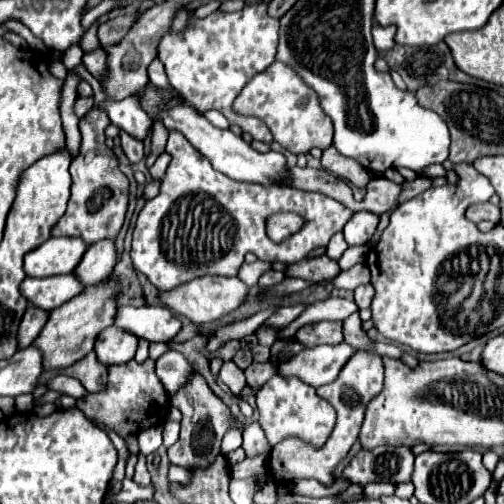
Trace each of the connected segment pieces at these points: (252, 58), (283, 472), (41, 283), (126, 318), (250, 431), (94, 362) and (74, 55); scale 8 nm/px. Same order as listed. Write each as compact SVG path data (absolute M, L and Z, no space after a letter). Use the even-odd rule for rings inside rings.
M260 2L230 14L212 12L202 20L190 18L190 24L184 32L170 32L160 40L158 60L166 68L170 86L180 92L190 106L200 112L216 108L228 118L230 124L238 124L254 140L272 142L272 134L264 122L232 110L236 94L240 94L240 90L258 72L264 72L276 60L280 22L270 18L266 8L266 2Z
M372 352L354 354L344 364L344 370L340 370L340 374L334 382L316 388L316 394L326 398L338 414L336 426L334 426L330 438L328 438L328 442L322 448L312 448L312 446L308 446L308 442L300 442L298 438L286 438L284 442L278 442L272 448L272 454L270 454L270 472L272 472L272 476L278 482L296 480L296 478L316 478L320 484L330 486L334 482L332 472L338 466L338 462L348 454L350 446L356 442L362 420L364 420L364 410L366 410L368 402L382 390L382 382L384 382L382 358L378 354L372 354Z
M60 274L48 278L26 278L20 290L34 306L54 310L80 294L84 290L84 284L76 278L76 274Z
M124 306L118 310L116 326L148 342L168 342L182 328L180 320L166 306Z
M258 423L245 427L242 436L242 448L244 448L246 456L252 458L252 456L258 456L258 454L268 450L268 440L266 440L266 436L264 436L264 432Z
M90 352L84 360L68 366L68 368L64 368L64 370L60 370L58 373L78 378L82 382L82 386L90 394L104 390L104 382L108 382L108 366L100 364L94 352Z
M72 46L72 48L68 48L68 52L64 52L64 60L62 60L68 68L74 68L74 66L78 66L80 62L82 62L82 50L80 48L76 48L76 46Z

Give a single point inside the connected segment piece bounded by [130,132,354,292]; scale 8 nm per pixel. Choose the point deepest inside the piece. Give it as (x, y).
(192, 192)

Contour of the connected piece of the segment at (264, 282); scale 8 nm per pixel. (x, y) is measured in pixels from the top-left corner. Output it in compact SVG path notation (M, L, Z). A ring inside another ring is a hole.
M270 270L263 274L258 281L261 288L269 288L279 284L285 278L285 274L281 271Z

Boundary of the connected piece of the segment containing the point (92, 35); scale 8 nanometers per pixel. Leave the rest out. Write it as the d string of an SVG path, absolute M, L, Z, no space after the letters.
M95 22L84 34L82 39L81 48L85 51L90 51L98 48L100 46L98 37L97 37L97 29L99 24Z

